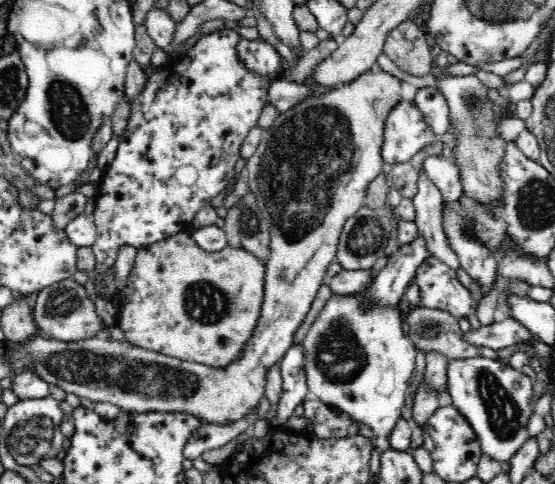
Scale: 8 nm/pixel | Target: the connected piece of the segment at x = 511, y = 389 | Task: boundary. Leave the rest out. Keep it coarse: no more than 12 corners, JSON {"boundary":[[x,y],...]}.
{"boundary":[[482,356],[449,360],[453,407],[482,453],[530,437],[533,378]]}

